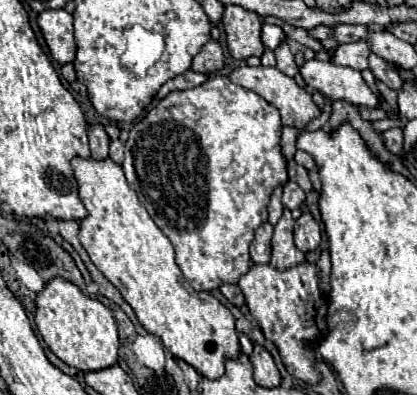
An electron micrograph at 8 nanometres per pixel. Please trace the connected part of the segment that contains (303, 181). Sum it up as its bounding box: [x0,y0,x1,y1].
[287,160,313,192]

